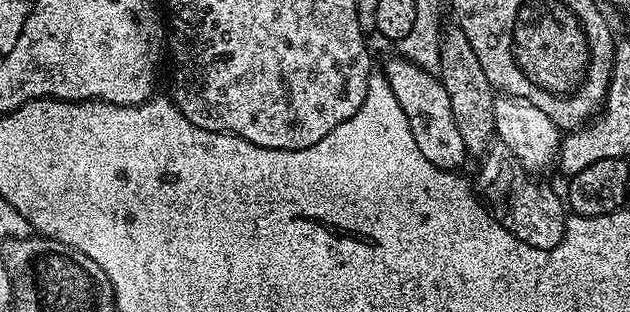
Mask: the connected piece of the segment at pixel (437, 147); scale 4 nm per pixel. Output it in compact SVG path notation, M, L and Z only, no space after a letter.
M393 56L383 67L383 73L393 89L395 100L399 100L399 108L403 108L403 116L407 116L407 124L411 128L411 136L415 136L415 144L419 144L419 152L423 152L423 156L427 156L427 160L440 170L461 168L467 161L467 153L451 112L451 99L440 77L400 56Z

